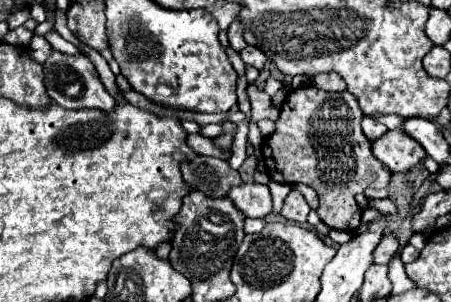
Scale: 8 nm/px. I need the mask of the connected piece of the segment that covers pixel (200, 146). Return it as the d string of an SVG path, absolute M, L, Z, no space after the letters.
M191 134L189 136L189 146L197 152L197 154L205 154L205 156L217 156L217 158L223 158L223 160L229 160L231 152L221 150L221 148L213 148L213 140L211 138L205 138L201 134Z

